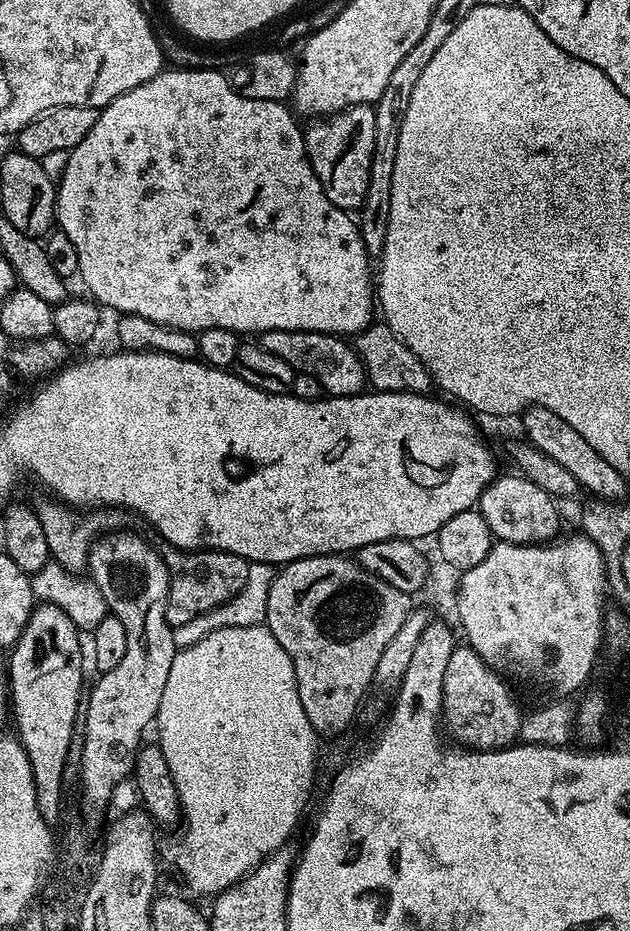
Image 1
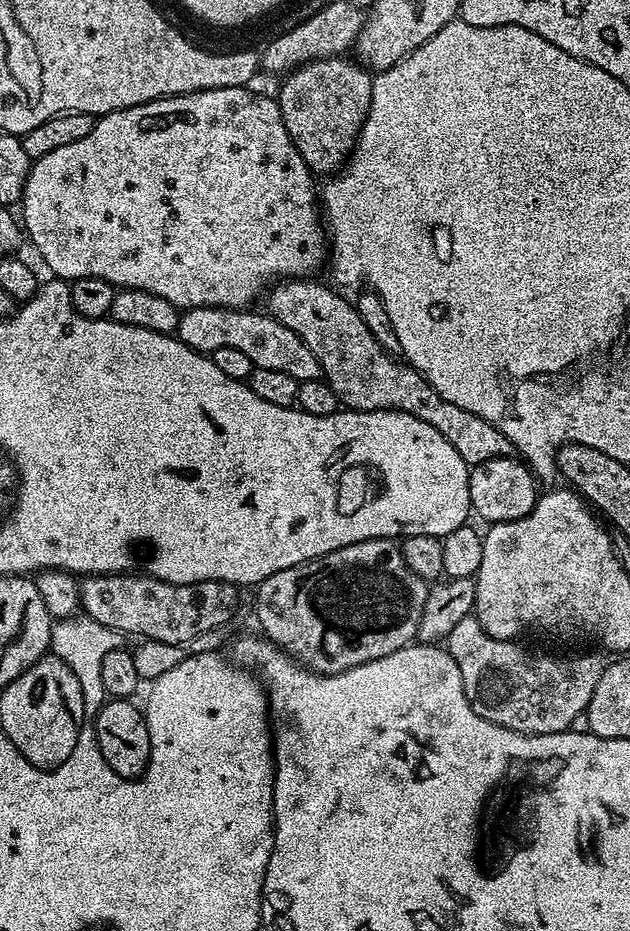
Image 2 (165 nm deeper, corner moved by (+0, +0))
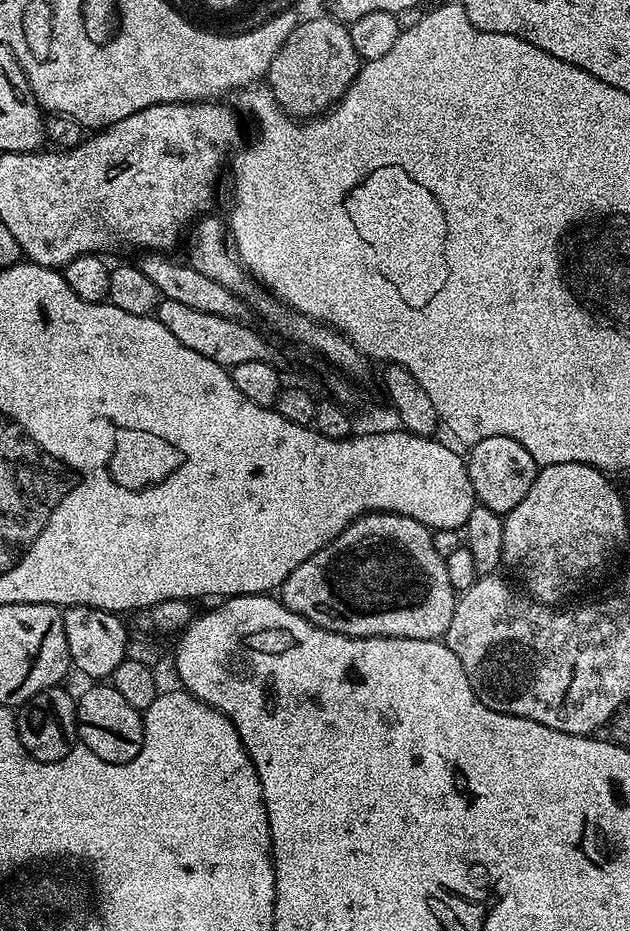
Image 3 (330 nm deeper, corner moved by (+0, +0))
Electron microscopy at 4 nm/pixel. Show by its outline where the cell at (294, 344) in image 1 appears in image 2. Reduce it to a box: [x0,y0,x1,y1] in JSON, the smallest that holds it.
[175,308,321,381]

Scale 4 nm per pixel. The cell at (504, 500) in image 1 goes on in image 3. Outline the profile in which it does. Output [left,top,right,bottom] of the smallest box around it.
[466,436,538,514]

